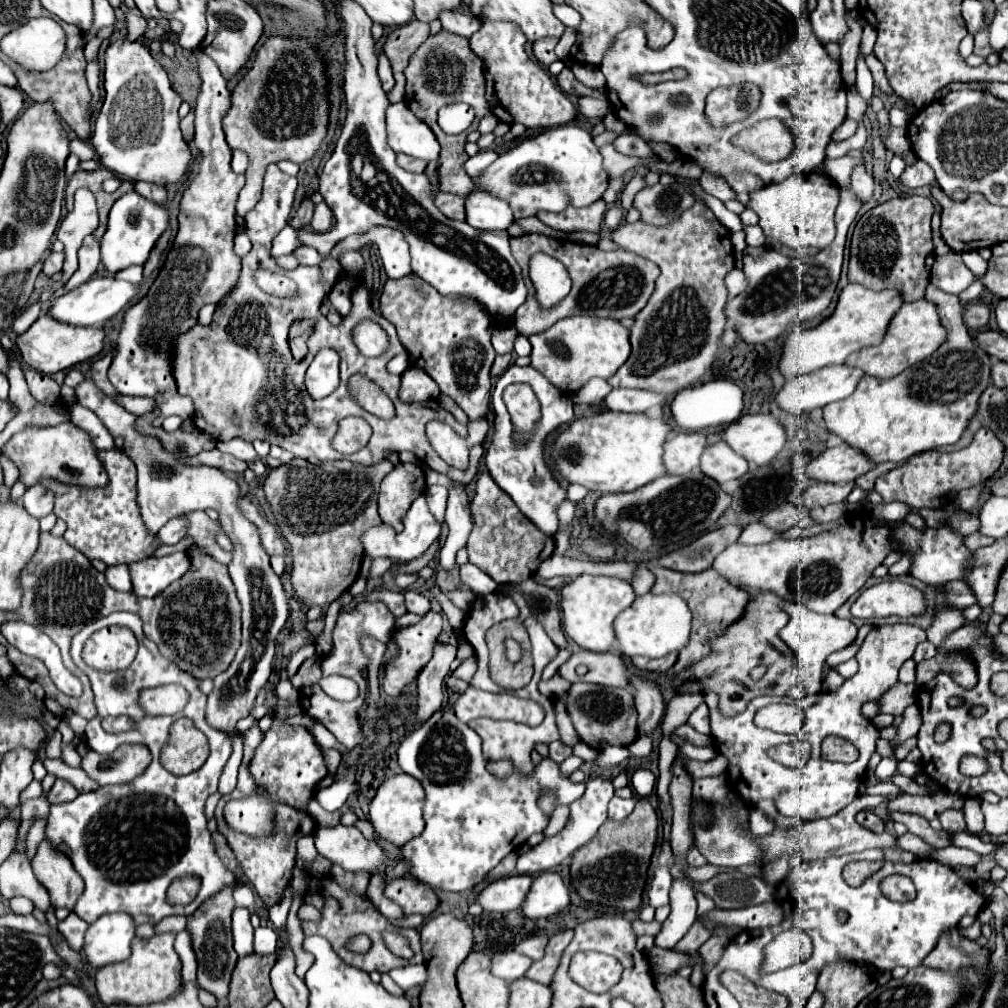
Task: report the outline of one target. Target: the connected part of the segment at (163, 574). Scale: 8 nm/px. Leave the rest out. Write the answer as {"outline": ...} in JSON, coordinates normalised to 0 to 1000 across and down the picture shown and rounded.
{"outline":[[[174,548],[160,554],[144,554],[128,560],[132,587],[138,593],[152,593],[188,565],[188,550]]]}

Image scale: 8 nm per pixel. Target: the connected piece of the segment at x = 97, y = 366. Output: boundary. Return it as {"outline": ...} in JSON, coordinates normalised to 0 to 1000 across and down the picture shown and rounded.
{"outline":[[[112,347],[106,349],[102,355],[98,355],[92,363],[90,363],[90,377],[110,395],[118,395],[118,389],[112,385],[112,381],[108,379],[106,375],[106,367],[110,363],[110,357],[112,357]]]}

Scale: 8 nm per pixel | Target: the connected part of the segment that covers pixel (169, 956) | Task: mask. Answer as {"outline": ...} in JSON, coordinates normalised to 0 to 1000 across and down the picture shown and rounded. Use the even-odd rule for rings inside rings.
{"outline":[[[154,927],[148,933],[132,931],[130,948],[124,954],[108,956],[98,960],[94,968],[94,978],[98,992],[108,996],[150,996],[164,992],[180,978],[180,952],[172,942],[174,927]]]}

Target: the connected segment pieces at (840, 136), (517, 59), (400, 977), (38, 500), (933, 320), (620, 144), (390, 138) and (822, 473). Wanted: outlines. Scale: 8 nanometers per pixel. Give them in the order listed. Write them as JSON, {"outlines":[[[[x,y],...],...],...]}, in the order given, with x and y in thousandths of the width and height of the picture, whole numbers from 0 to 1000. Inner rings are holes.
{"outlines":[[[[838,119],[838,121],[826,131],[826,139],[828,139],[828,141],[840,139],[840,137],[844,137],[844,135],[848,133],[848,129],[850,129],[850,121],[846,121],[846,119]]],[[[481,20],[477,30],[467,36],[467,50],[481,62],[483,99],[497,121],[515,121],[523,127],[549,127],[566,121],[572,115],[572,105],[557,91],[551,79],[521,54],[521,34],[509,22]]],[[[418,956],[418,958],[400,958],[400,960],[388,962],[386,968],[390,970],[390,974],[396,980],[406,982],[406,980],[414,980],[414,978],[418,978],[422,974],[424,960],[422,960],[422,956]]],[[[43,480],[31,482],[23,490],[23,502],[31,512],[43,514],[53,508],[53,488],[47,486]]],[[[910,298],[904,302],[896,302],[892,306],[888,315],[884,315],[882,327],[878,329],[872,343],[856,345],[854,349],[844,351],[838,359],[840,359],[840,363],[850,363],[852,367],[856,367],[858,371],[862,371],[866,375],[878,377],[878,375],[886,375],[886,373],[894,371],[898,365],[902,365],[910,359],[922,355],[936,339],[938,339],[938,325],[932,319],[928,302],[924,302],[922,298]]],[[[616,133],[614,137],[608,139],[608,145],[610,145],[612,151],[622,153],[622,155],[632,155],[632,157],[646,157],[646,155],[650,155],[648,149],[644,147],[644,143],[632,133]]],[[[402,101],[388,103],[384,109],[384,141],[392,151],[410,153],[418,159],[434,159],[436,143],[428,127],[412,117]]],[[[832,440],[828,444],[816,446],[811,454],[799,460],[797,470],[811,478],[846,478],[850,472],[858,470],[866,458],[858,454],[856,448],[840,440]]]]}

